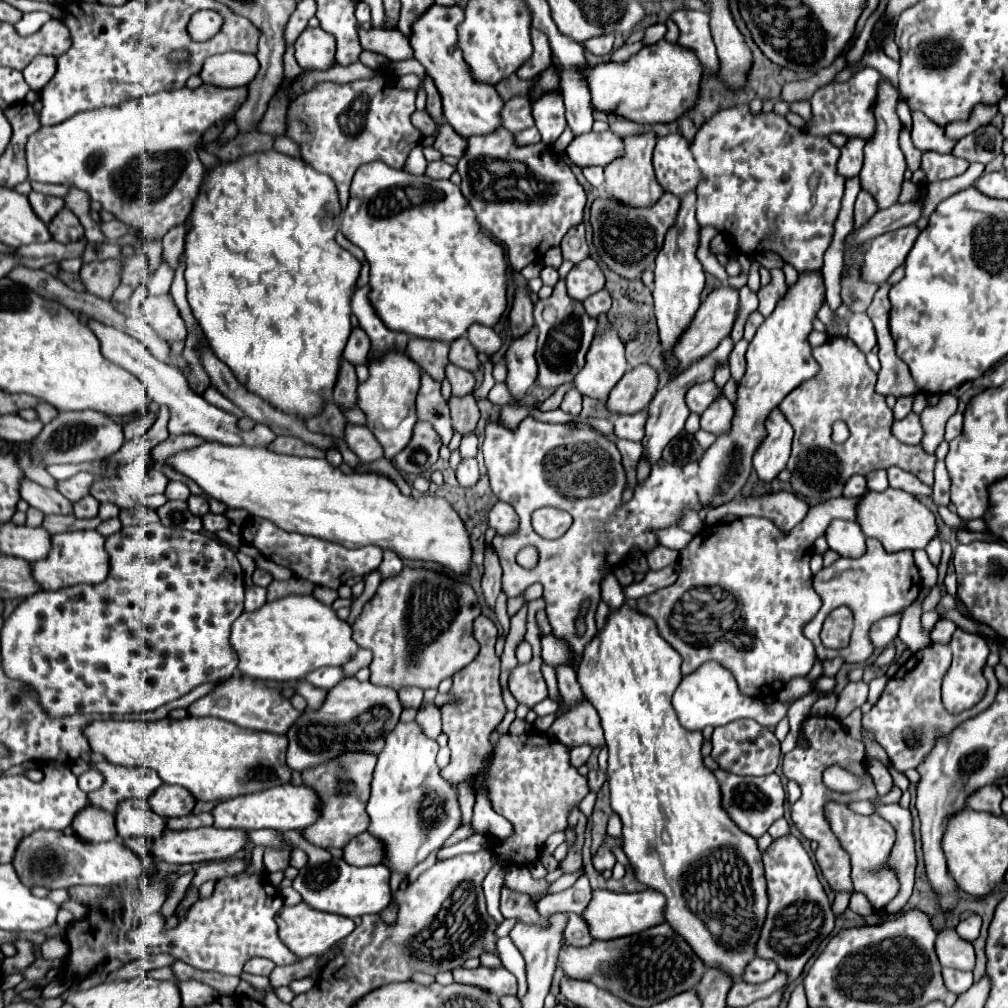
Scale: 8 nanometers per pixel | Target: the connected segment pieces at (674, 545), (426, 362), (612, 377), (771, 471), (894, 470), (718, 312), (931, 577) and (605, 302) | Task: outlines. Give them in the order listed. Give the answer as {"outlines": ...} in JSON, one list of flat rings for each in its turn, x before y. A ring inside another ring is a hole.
{"outlines":[[[668,528,666,532,660,532,658,538,660,538,660,544,662,544,662,546,680,552,680,550,686,548,686,544,692,540,692,534,684,532,682,528]],[[412,338,406,348,408,356,436,382,444,380,444,368,448,364,446,350,448,350,448,344,438,340,422,340,422,338]],[[606,316,598,318,598,332,586,356,586,366,576,374,574,386,580,394,606,404,610,390,624,376,628,364,624,358,624,344]],[[774,408,774,412,768,414,768,418,764,420,764,428,766,438,756,448,752,464,762,482,772,482,778,476,778,472,786,468,794,430,778,408]],[[898,466,888,468,888,480,890,480,890,486,892,488,906,490,906,492,910,492,914,496,930,496,932,494,932,488,928,488,926,484,920,484,920,480,916,476,904,472]],[[720,286,708,294,706,302,696,312,696,320,692,320,692,328,688,328,688,332,684,332,684,336,680,338,680,344,676,344,676,356,680,356,680,372,694,360,706,356,710,348,716,348,716,344,720,344,720,340,730,334,732,324,736,320,738,304,740,304,738,290,730,286]],[[924,550,920,552,914,552,914,560,916,560,916,566,920,570,920,576,922,576,922,582,924,586,938,586,938,570,936,566,928,560,928,554]],[[600,290,600,292,592,294,592,296,588,296,584,300,584,308,592,318,598,318,600,314,606,314,610,310,610,294,608,294,608,290]]]}

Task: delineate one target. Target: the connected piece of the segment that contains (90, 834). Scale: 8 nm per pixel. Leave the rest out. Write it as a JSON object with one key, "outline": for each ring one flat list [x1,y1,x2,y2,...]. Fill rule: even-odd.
{"outline":[[90,804,84,806,80,814,74,816,72,830,86,842,106,842,118,836,116,826,114,826,114,816]]}

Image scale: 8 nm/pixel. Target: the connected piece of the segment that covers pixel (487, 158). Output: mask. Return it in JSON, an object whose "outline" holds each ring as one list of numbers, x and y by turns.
{"outline":[[500,128,500,132,494,132,492,136,478,136,468,140,468,152,460,158,456,170,462,176,460,190,476,212,480,226,506,246,510,264,516,272,520,272,530,262,540,262,550,248,560,246,570,228,578,226,584,220,584,188,576,180,570,166,558,160,554,148,544,142,518,148,512,140,512,134,506,128]]}

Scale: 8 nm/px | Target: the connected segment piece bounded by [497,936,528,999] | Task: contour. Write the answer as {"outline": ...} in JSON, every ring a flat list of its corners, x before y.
{"outline":[[509,936,498,939,497,950,503,966,512,972,517,978,517,997,520,999,528,990,523,956,520,954,518,948,516,948,516,946,513,944]]}

